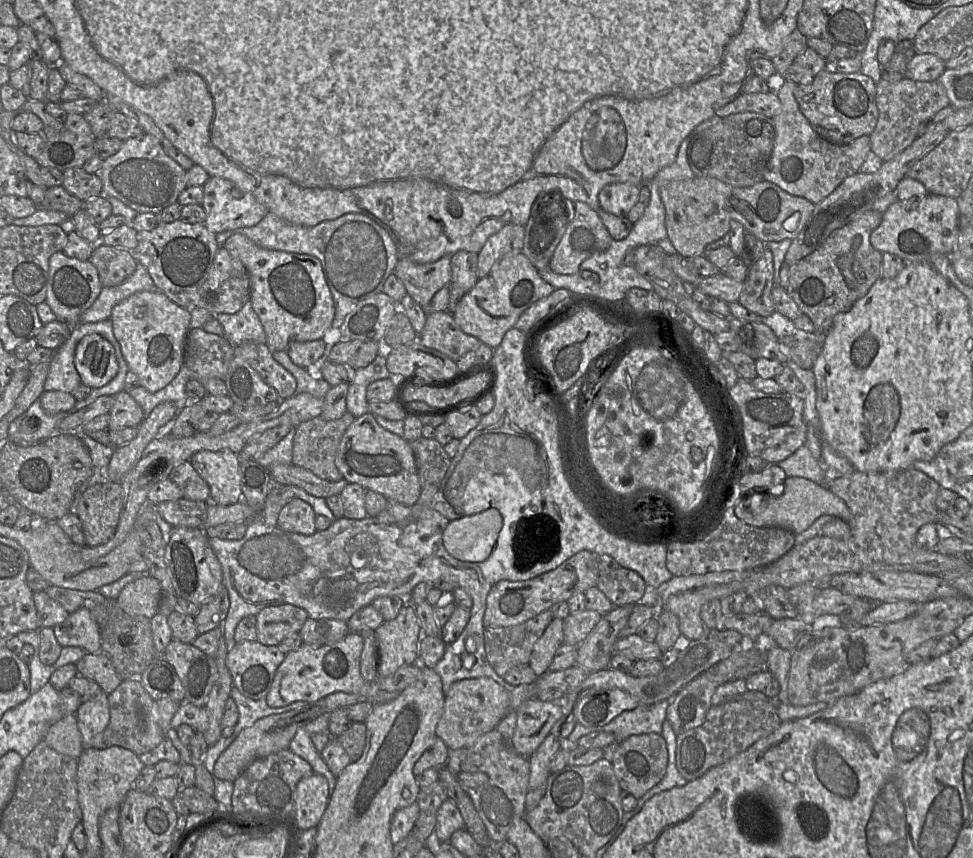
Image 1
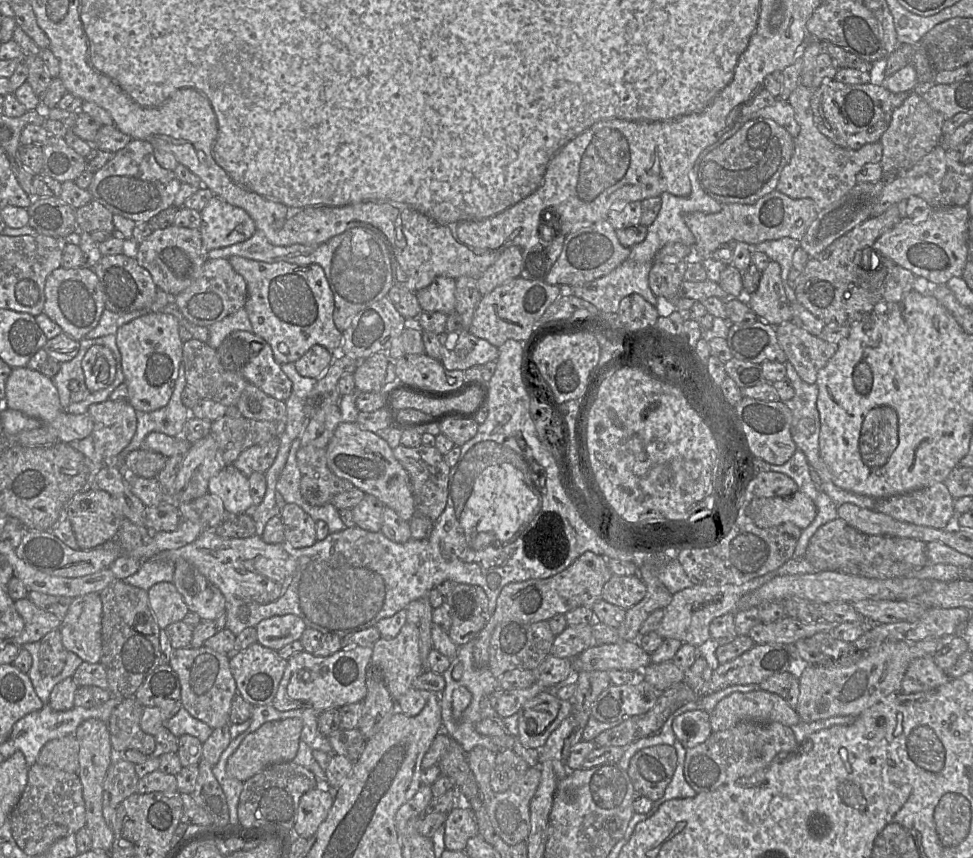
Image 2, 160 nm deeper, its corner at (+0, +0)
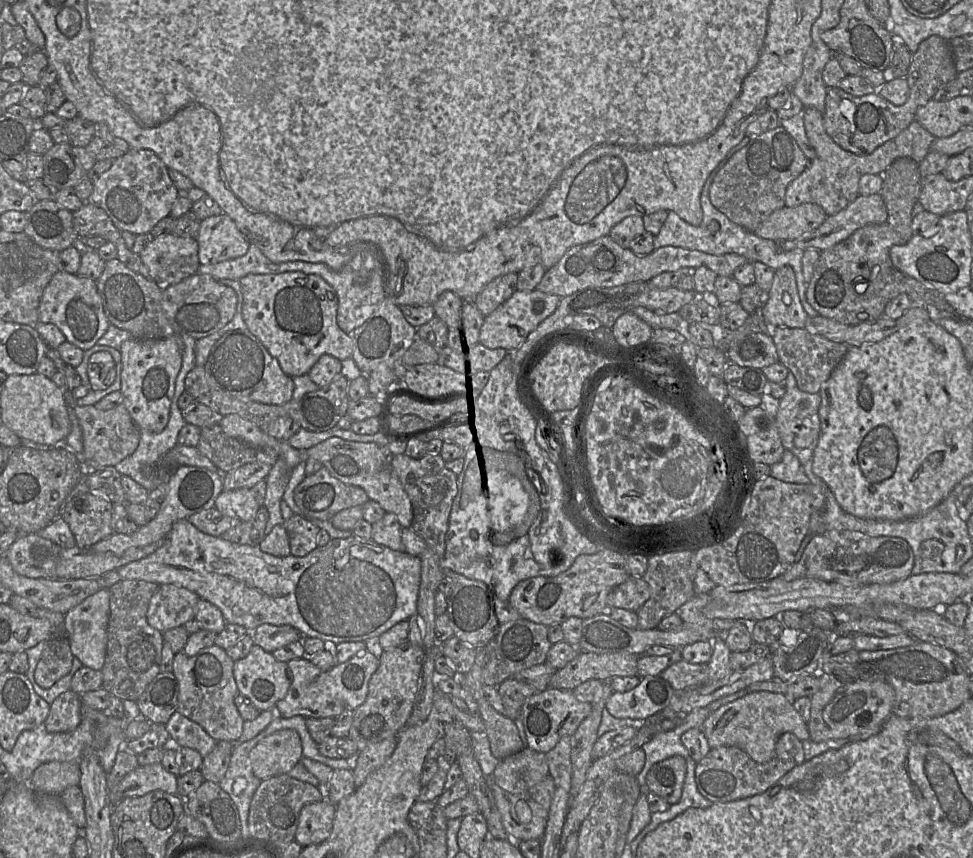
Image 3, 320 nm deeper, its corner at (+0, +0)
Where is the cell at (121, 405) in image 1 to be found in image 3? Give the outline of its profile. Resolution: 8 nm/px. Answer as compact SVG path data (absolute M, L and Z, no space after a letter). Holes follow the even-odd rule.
M123 403L105 411L97 409L94 405L76 406L74 410L82 430L81 460L87 470L97 471L115 467L137 449L140 431Z

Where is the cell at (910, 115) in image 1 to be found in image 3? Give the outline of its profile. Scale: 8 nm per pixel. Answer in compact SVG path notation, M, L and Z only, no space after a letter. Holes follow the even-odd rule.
M915 119L894 138L894 142L899 151L899 158L906 157L920 163L930 151L930 147L935 139Z

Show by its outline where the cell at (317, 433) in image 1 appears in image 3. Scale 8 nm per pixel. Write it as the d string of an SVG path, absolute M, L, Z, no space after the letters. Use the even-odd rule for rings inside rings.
M325 467L306 476L294 489L293 498L304 516L320 520L331 520L341 510L369 500L362 488L340 482Z

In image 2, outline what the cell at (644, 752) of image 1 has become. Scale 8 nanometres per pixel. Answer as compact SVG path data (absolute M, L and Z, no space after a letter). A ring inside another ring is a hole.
M666 744L639 750L629 762L627 774L636 794L655 802L663 797L677 766L677 753Z

